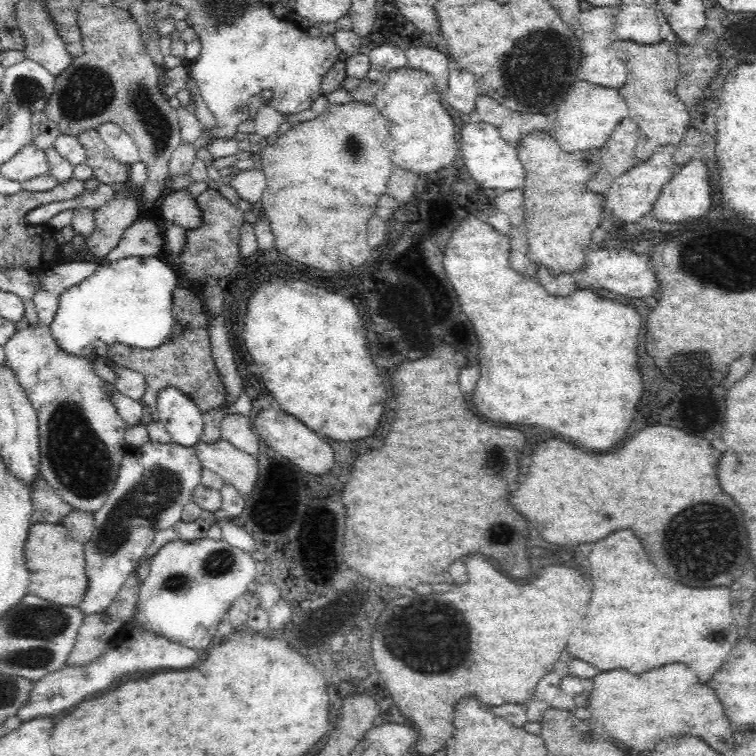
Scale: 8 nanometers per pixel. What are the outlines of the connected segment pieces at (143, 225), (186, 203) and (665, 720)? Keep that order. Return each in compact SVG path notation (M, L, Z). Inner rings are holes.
M138 219L136 224L126 230L120 243L106 254L98 264L105 265L126 257L154 257L165 244L163 230L154 222Z
M186 191L172 193L159 208L160 215L185 230L200 227L200 209Z
M666 664L640 676L618 668L600 672L593 682L585 707L593 725L638 752L654 750L662 738L674 734L696 736L720 754L734 750L732 723L723 712L720 699L705 683L698 682L686 664Z

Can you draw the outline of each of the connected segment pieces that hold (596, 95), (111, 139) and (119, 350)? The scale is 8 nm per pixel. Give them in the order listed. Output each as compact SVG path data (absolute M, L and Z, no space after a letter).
M580 80L570 88L564 102L558 105L558 110L553 116L551 135L555 137L563 152L599 149L606 144L614 127L627 117L629 117L627 105L616 90L598 88L588 84L586 80Z
M113 123L102 124L97 128L100 137L106 142L114 159L128 166L139 160L139 148L122 128Z
M177 287L172 290L172 317L173 329L178 329L178 336L168 336L158 348L139 349L125 344L112 344L109 348L108 358L117 365L142 374L144 378L145 392L141 398L143 406L142 425L153 428L158 425L158 411L156 411L156 396L162 388L175 386L182 390L196 403L196 406L204 413L210 408L224 404L224 385L220 379L218 370L211 353L209 334L209 316L201 302L199 295L186 288Z

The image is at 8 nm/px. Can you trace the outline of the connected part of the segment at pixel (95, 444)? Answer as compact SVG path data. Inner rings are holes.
M43 323L16 331L3 348L5 365L14 374L36 411L40 476L76 511L92 514L100 510L114 488L127 448L125 434L128 426L109 399L109 392L105 388L108 382L98 377L92 360L62 350L52 336L49 325Z

